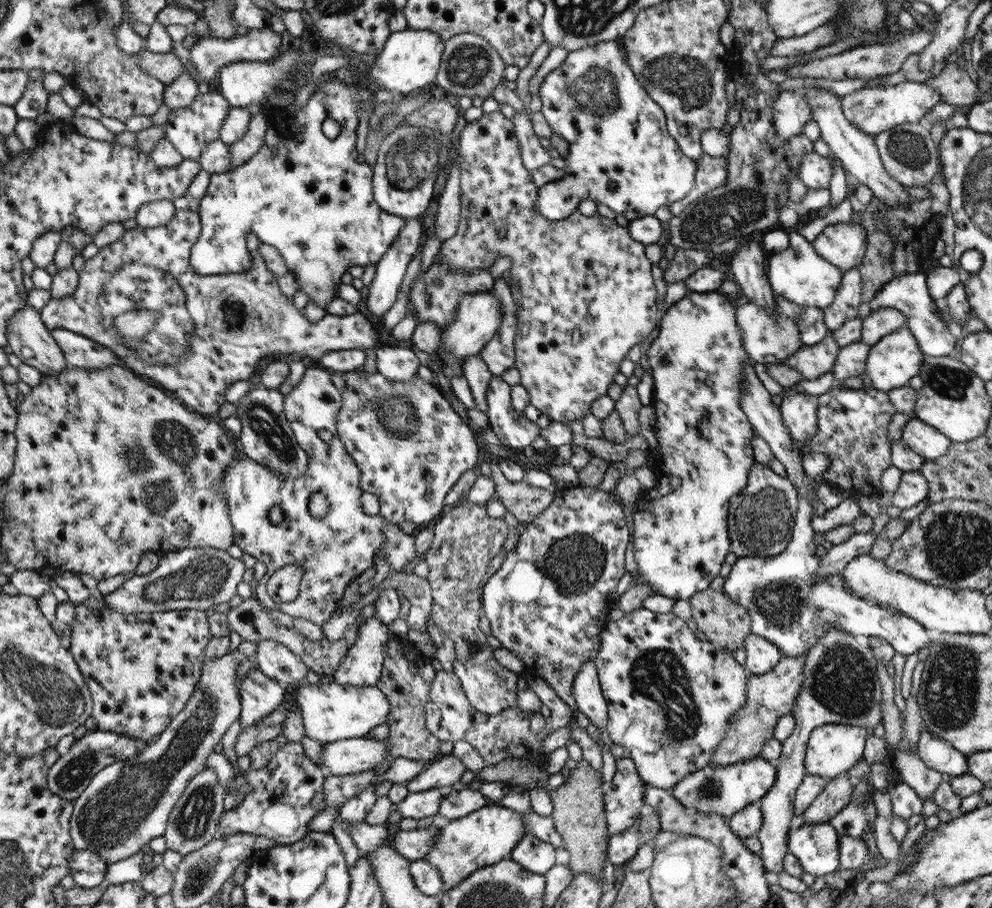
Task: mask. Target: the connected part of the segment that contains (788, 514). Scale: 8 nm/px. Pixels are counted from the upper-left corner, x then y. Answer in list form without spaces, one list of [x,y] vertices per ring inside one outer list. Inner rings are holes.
[[[756,461],[750,468],[747,480],[744,490],[732,499],[729,506],[727,528],[731,551],[738,557],[780,554],[793,536],[792,528],[799,503],[796,487],[769,466]]]

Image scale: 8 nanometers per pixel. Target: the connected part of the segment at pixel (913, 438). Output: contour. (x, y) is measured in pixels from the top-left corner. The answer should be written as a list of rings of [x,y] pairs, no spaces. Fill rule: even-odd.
[[[915,417],[904,424],[901,440],[926,461],[948,455],[952,447],[952,442],[942,432]]]

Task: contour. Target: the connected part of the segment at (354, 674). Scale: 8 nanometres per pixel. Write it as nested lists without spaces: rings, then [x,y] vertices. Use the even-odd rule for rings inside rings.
[[[373,614],[360,624],[357,639],[334,672],[334,683],[356,687],[376,687],[388,641],[398,636]]]

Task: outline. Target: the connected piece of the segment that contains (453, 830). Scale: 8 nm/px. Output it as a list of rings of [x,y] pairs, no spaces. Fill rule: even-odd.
[[[487,804],[440,827],[430,851],[426,853],[426,860],[434,868],[438,868],[443,881],[443,891],[452,891],[452,888],[479,868],[509,858],[512,849],[526,833],[528,830],[520,812],[499,804]]]

